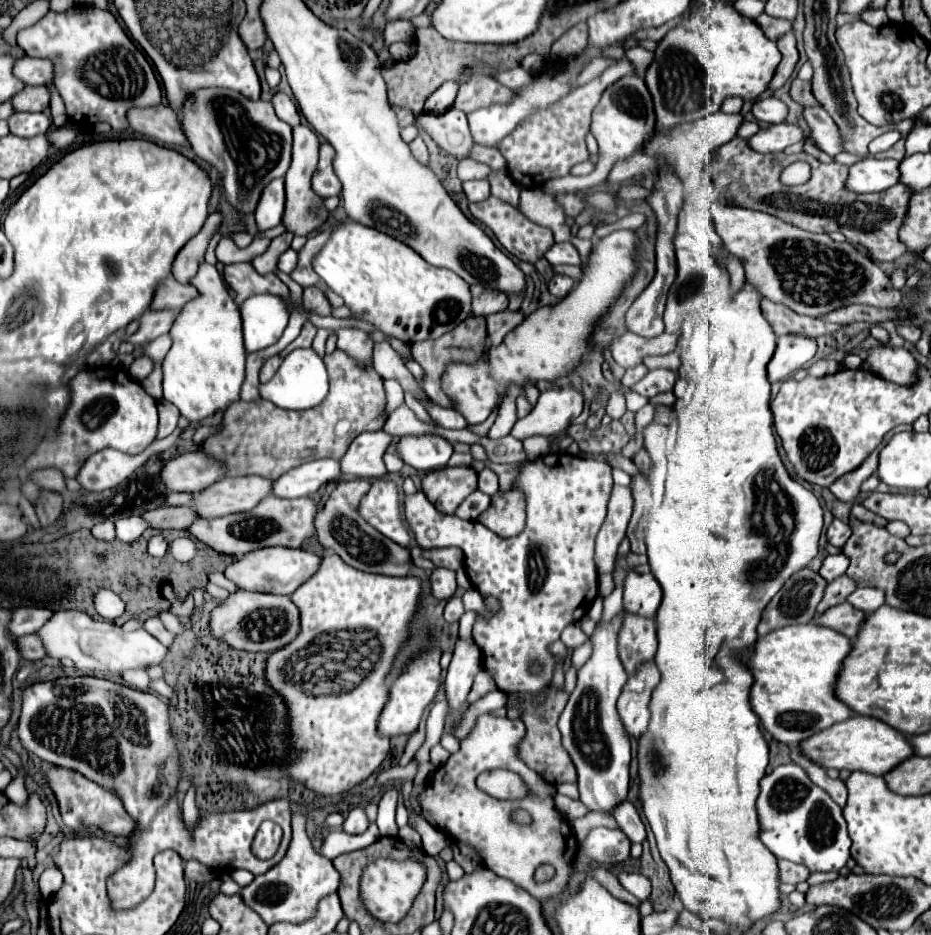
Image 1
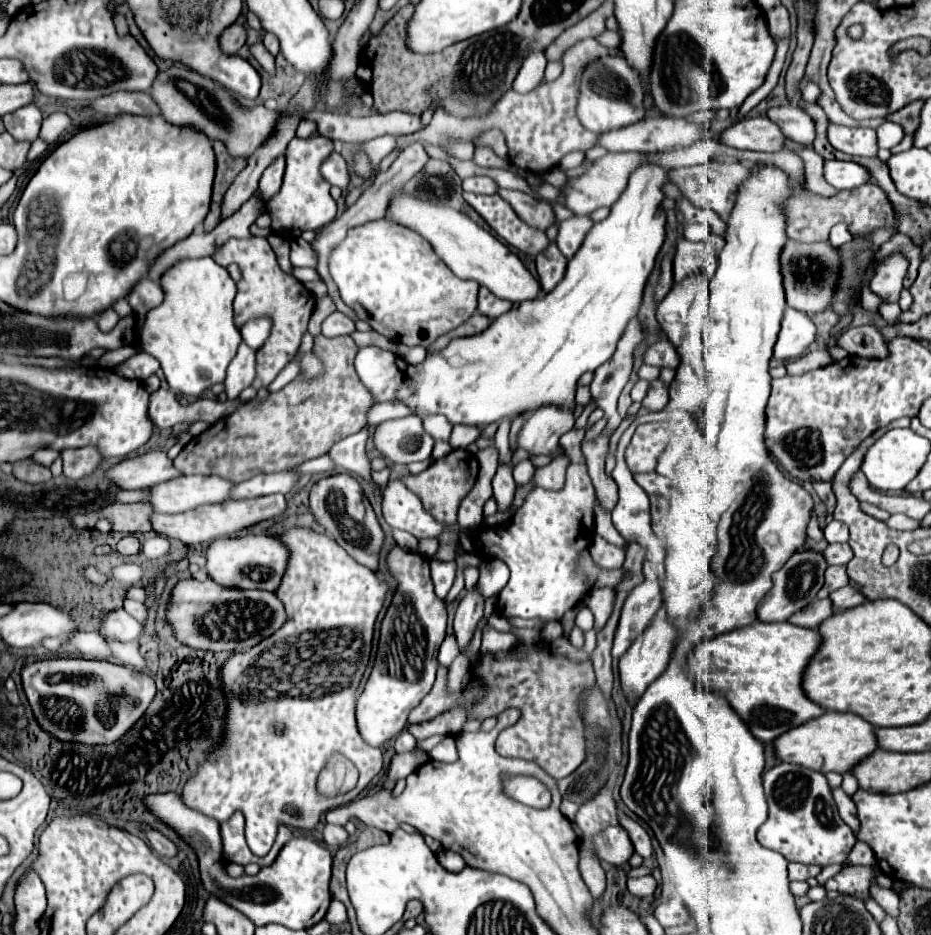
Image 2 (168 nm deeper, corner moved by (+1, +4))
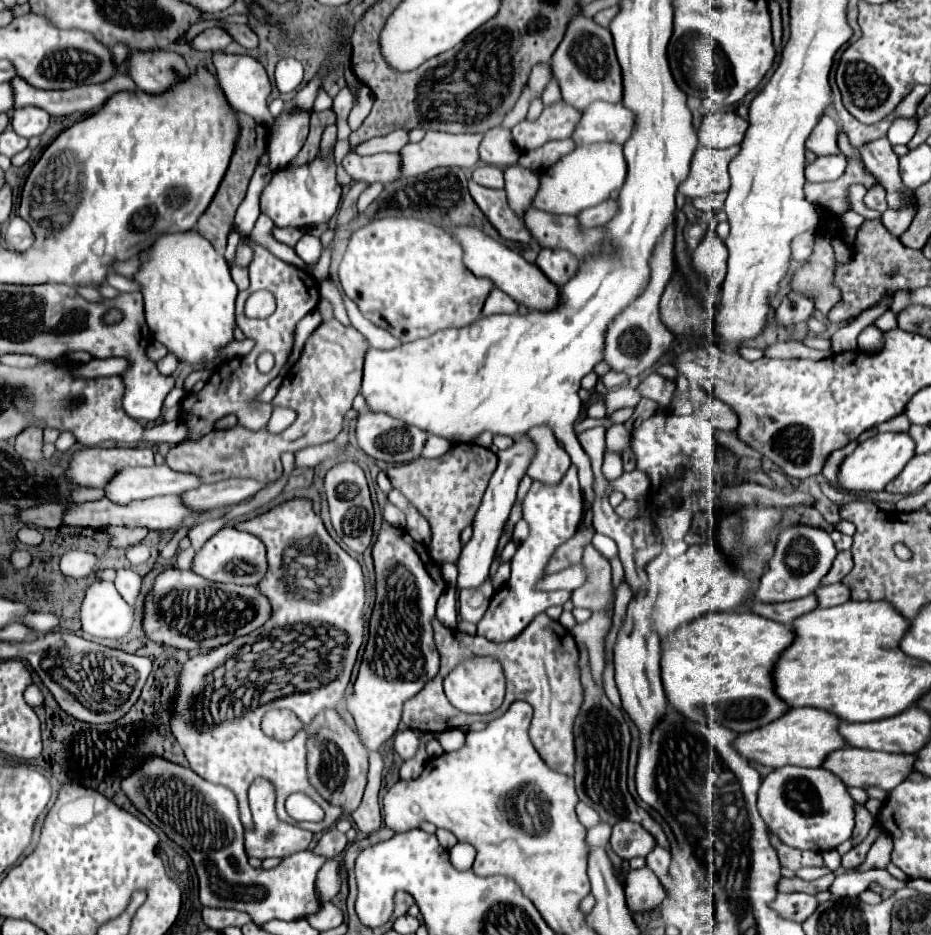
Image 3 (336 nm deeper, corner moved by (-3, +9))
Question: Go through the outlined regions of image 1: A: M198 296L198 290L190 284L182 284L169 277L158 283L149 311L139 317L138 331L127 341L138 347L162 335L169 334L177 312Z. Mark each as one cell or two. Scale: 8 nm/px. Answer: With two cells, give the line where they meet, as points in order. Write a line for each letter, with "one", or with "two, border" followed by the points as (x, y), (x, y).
A: two, border (149, 310), (175, 309), (177, 311)

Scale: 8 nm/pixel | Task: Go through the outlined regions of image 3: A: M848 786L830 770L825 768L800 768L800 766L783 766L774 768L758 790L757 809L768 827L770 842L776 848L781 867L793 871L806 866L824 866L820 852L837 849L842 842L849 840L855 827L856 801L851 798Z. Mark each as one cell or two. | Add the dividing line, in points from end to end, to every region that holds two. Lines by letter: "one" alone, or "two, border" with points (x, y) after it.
A: two, border (768, 829), (788, 845), (819, 853)

